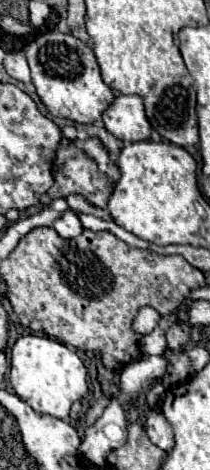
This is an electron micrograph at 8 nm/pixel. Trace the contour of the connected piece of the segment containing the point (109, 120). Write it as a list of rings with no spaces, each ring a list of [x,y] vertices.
[[[116,95],[110,107],[104,109],[102,121],[114,137],[126,143],[146,141],[150,135],[150,123],[144,115],[144,105],[138,95]]]

